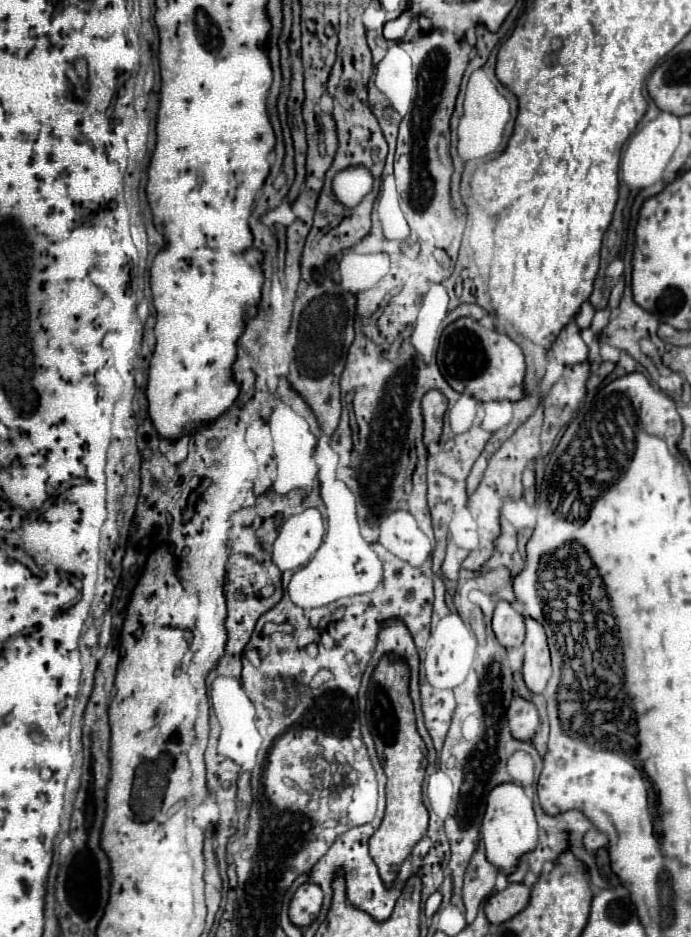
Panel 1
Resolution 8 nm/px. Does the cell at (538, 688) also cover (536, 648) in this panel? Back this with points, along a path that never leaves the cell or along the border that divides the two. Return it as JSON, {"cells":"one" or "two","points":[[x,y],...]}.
{"cells":"one","points":[[533,668]]}

